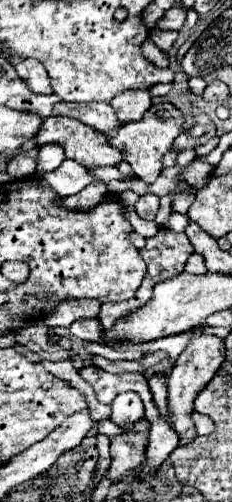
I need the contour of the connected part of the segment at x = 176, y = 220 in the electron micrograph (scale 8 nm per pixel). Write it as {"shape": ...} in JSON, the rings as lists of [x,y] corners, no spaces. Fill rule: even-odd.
{"shape":[[[172,211],[170,221],[168,221],[168,229],[172,229],[172,231],[184,231],[186,225],[188,225],[188,215],[174,213],[174,211]]]}

